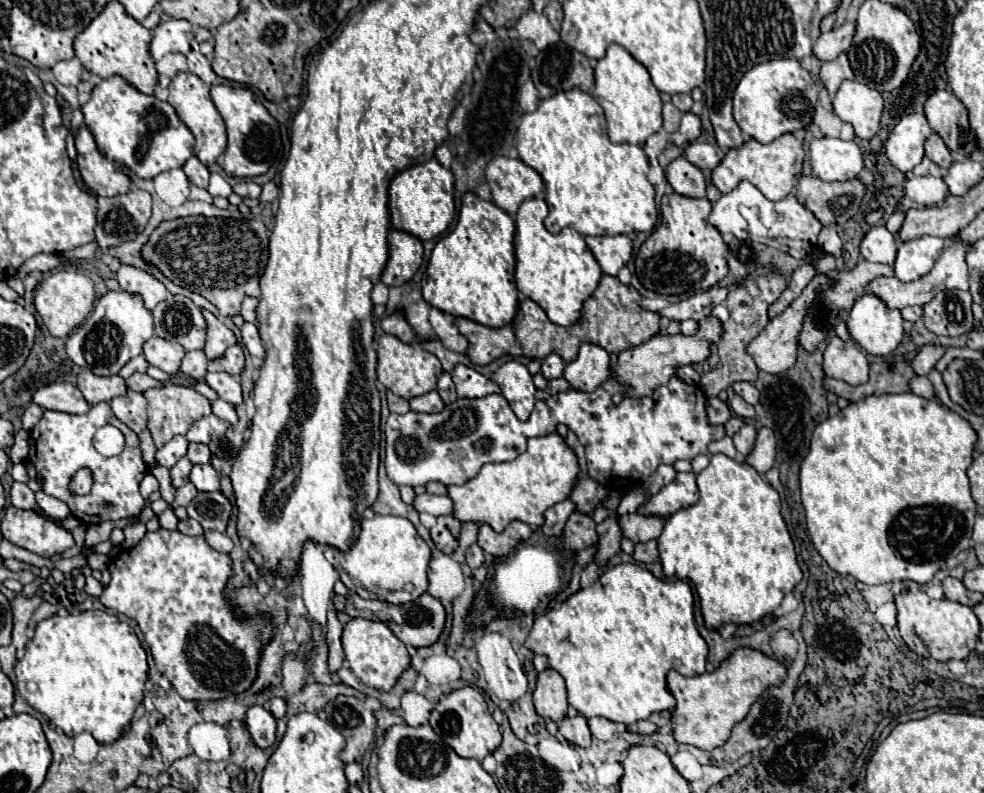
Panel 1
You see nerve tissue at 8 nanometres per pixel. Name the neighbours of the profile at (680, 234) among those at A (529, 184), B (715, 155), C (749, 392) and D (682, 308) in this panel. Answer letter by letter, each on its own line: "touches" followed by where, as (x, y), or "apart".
A: apart
B: apart
C: apart
D: touches (698, 291)

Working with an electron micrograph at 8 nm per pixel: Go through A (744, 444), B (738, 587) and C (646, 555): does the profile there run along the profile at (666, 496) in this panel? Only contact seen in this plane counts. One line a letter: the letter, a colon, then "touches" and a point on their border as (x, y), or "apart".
A: apart
B: touches (691, 504)
C: apart

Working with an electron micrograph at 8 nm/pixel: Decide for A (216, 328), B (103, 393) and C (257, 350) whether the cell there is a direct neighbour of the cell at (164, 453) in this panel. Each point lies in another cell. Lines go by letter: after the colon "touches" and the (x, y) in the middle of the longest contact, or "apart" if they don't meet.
A: apart
B: apart
C: apart

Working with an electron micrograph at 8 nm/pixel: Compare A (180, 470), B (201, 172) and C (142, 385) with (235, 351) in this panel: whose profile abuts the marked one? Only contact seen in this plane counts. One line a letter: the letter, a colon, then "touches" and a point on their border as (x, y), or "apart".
A: apart
B: apart
C: apart

